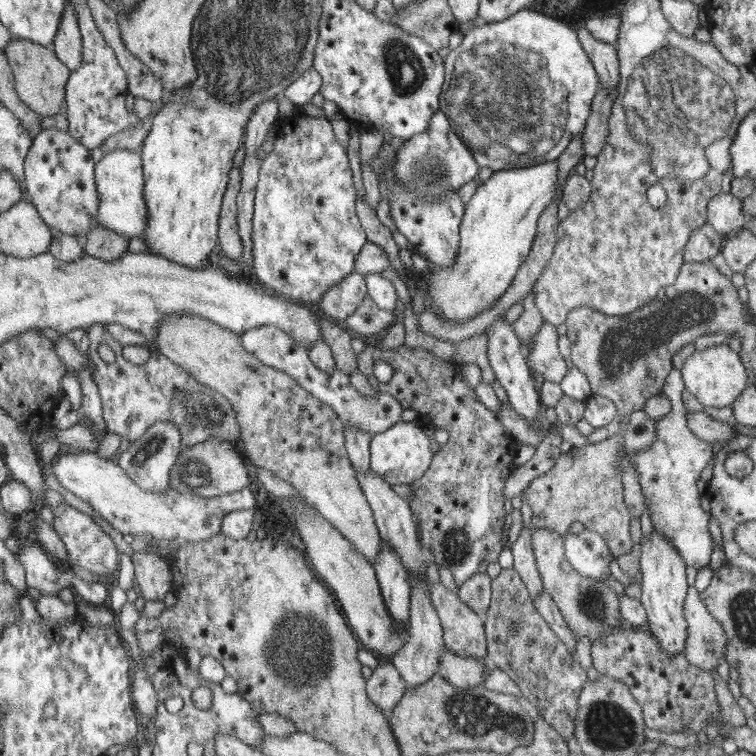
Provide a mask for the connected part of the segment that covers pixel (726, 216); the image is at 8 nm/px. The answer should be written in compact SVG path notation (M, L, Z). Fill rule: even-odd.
M724 192L712 197L707 208L707 224L728 239L732 233L744 228L749 217L744 216L742 201L732 193Z

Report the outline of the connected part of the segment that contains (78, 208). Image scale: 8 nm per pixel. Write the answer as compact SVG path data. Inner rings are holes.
M55 128L43 130L35 137L35 145L26 159L26 196L53 231L83 239L96 225L99 198L91 153L68 132Z

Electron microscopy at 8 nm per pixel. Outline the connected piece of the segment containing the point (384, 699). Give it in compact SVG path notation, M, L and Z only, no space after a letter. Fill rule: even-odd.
M392 664L375 668L366 682L368 698L382 711L392 711L406 689L406 683Z

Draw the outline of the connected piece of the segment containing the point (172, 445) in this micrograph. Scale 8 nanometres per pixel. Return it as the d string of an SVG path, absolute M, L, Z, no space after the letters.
M156 422L143 437L132 441L127 451L118 454L116 452L112 457L118 458L117 465L123 467L139 487L147 491L163 493L172 490L171 470L182 447L182 434L175 422Z

